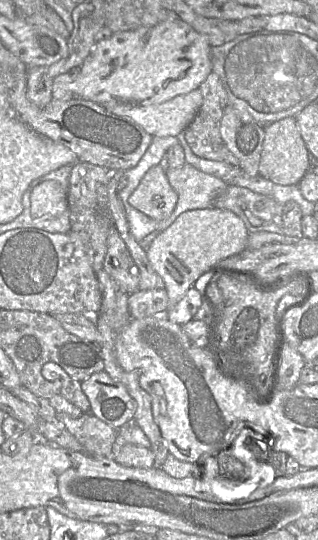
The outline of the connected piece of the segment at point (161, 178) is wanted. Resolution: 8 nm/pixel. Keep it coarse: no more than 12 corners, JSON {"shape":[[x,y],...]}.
{"shape":[[158,164],[128,203],[147,217],[170,217],[178,195]]}

